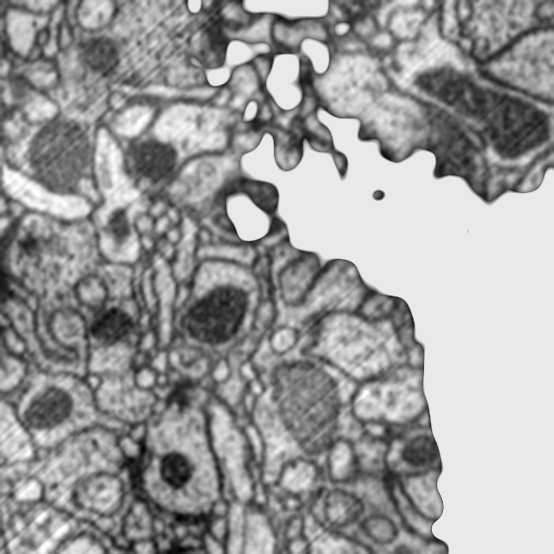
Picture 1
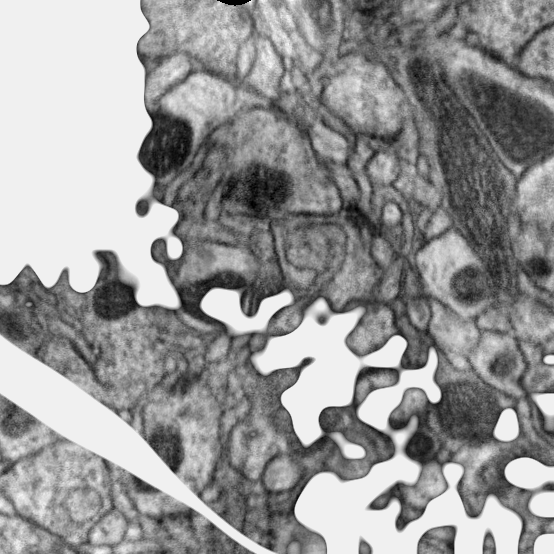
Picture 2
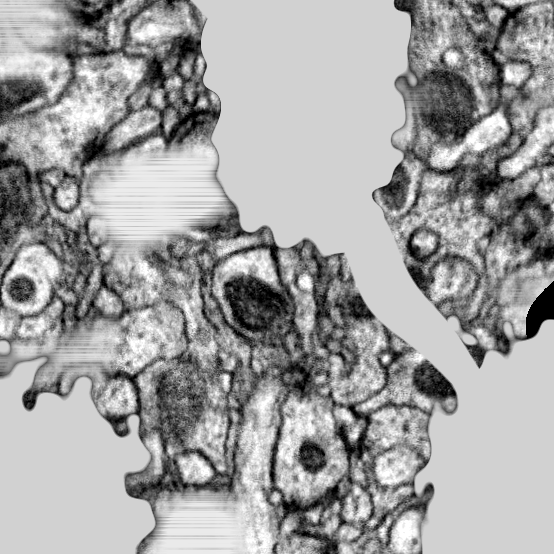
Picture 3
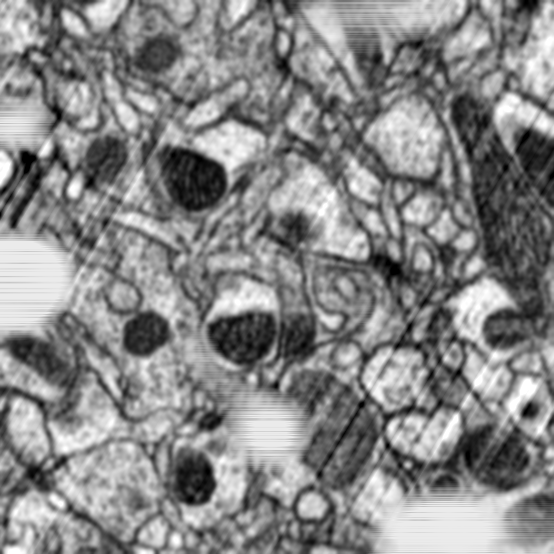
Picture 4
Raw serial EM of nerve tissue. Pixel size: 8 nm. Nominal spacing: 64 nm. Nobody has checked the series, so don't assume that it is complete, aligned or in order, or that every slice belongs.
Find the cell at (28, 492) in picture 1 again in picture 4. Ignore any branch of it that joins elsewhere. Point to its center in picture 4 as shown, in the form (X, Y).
(58, 502)

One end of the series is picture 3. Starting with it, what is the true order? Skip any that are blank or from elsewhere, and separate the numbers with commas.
3, 1, 2, 4

